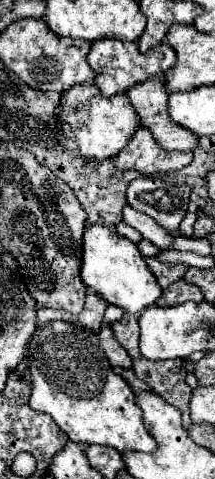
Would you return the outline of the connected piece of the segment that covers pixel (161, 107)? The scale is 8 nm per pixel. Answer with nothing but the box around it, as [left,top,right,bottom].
[127,77,197,151]

